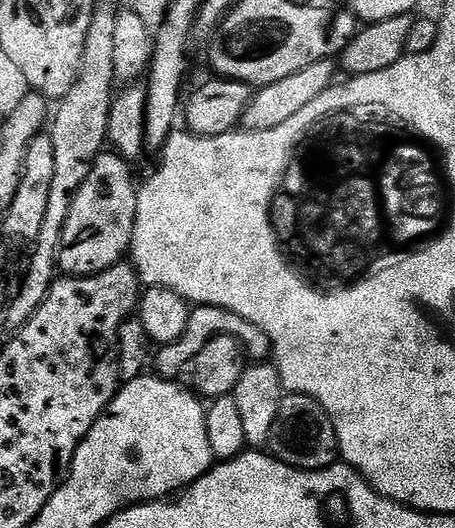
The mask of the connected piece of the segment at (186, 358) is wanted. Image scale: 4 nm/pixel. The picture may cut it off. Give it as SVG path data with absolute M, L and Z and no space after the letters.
M193 306L188 312L188 324L182 333L182 337L173 343L165 343L155 352L154 355L154 371L161 379L179 380L180 374L184 370L189 370L190 364L196 360L198 355L206 344L212 338L219 335L229 335L241 344L246 352L247 358L252 361L264 361L272 355L272 342L269 341L268 335L262 333L262 329L258 329L258 325L254 325L250 321L246 321L242 317L238 317L238 313L227 311L221 307L202 307Z

